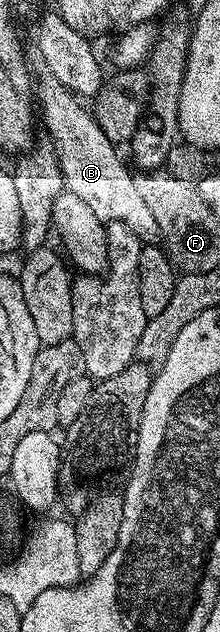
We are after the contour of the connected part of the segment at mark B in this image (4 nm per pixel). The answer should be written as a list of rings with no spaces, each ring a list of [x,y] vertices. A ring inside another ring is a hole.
[[[42,72],[35,81],[35,97],[45,108],[44,129],[56,141],[58,159],[62,167],[62,175],[65,177],[65,189],[68,192],[79,195],[91,212],[106,223],[118,221],[127,223],[131,231],[140,237],[142,242],[149,243],[158,236],[157,220],[147,207],[143,195],[139,195],[137,177],[134,170],[121,162],[118,146],[103,135],[99,123],[93,117],[88,108],[85,109],[74,93],[59,83],[48,72]],[[133,172],[133,173],[132,173]],[[154,236],[154,237],[153,237]]]

